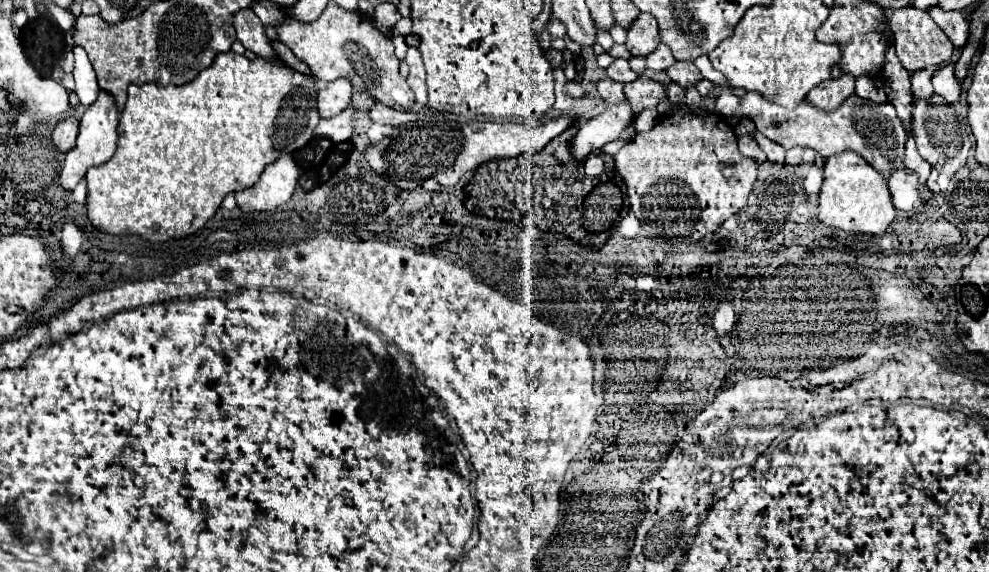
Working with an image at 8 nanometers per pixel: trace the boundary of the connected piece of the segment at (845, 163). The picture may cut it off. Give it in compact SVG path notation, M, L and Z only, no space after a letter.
M843 152L841 156L831 156L825 160L823 186L819 194L819 222L831 228L839 228L847 234L867 234L881 236L895 218L895 208L889 196L885 178L861 160L855 152Z

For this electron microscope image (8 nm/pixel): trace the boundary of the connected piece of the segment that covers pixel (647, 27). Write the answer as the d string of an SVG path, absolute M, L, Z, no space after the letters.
M639 14L637 22L631 24L631 28L627 30L627 50L633 56L647 56L651 52L655 52L655 48L659 46L659 28L657 28L657 20L649 14Z

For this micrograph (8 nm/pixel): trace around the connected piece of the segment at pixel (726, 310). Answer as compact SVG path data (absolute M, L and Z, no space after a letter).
M725 300L719 304L719 310L713 318L713 328L717 330L719 338L727 336L729 330L733 328L733 304L731 304L731 300Z

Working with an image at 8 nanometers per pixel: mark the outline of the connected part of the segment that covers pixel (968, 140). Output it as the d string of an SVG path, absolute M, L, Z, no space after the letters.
M933 96L931 102L915 100L913 104L913 138L917 142L919 154L927 160L939 174L953 178L967 162L969 150L973 146L971 128L967 124L967 104L941 104L939 96Z

